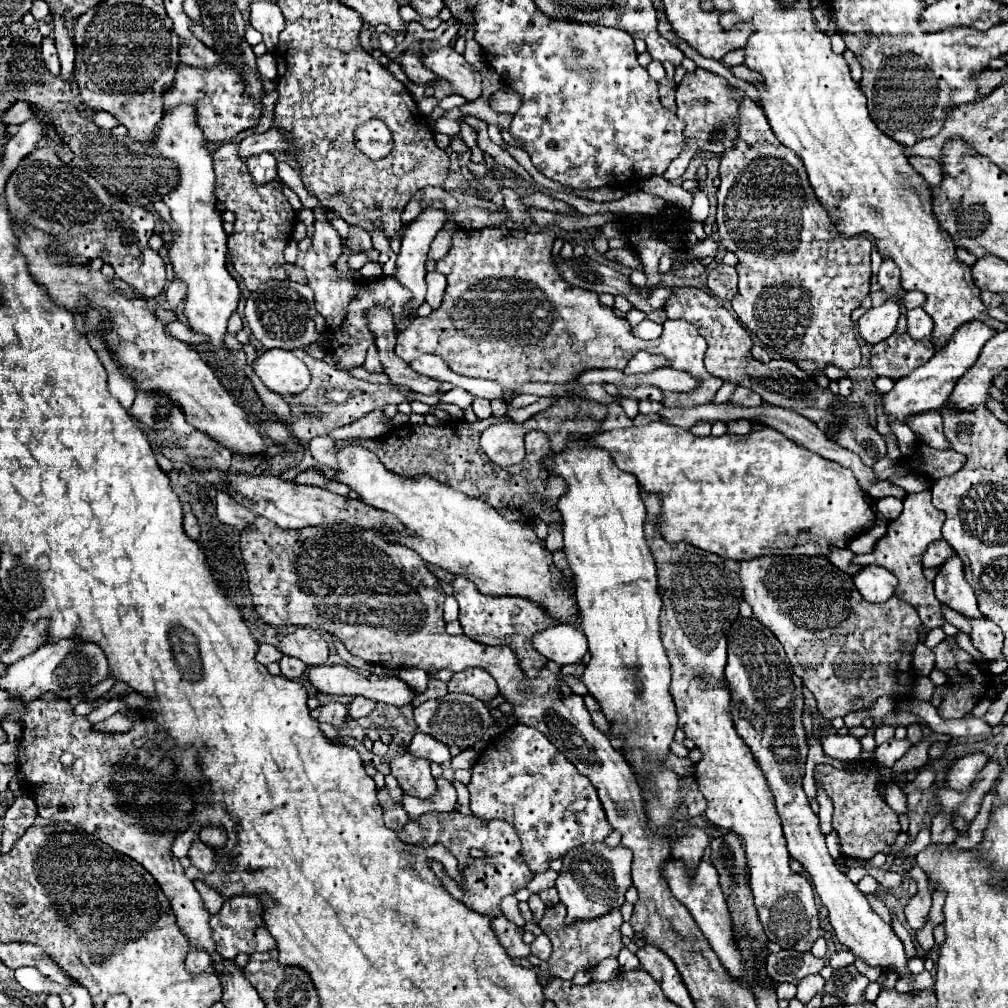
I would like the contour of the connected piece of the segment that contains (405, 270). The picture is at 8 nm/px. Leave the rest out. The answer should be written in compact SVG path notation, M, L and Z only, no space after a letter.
M431 200L431 204L427 208L423 208L423 212L411 222L407 224L407 230L405 230L405 236L401 240L401 252L399 252L399 258L397 258L397 274L395 278L413 292L413 300L409 302L407 306L407 312L409 310L417 310L419 304L425 300L425 262L427 262L427 252L429 252L429 246L433 242L433 238L437 236L437 232L445 226L445 222L449 220L449 214L443 206L441 200Z

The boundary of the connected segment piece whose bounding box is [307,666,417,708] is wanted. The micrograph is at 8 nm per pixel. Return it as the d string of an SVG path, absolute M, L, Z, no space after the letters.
M313 666L307 668L309 672L309 682L313 684L313 688L317 688L317 692L323 694L345 694L345 696L365 696L371 698L375 702L383 702L383 704L393 704L397 708L413 704L417 692L405 684L399 678L389 678L389 676L377 676L377 674L365 674L359 672L355 668L347 668L347 666Z

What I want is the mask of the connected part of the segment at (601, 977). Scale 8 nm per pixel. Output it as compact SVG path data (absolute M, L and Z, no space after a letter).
M605 958L591 970L591 980L593 982L607 982L607 980L613 980L613 976L617 976L617 972L619 972L617 958Z

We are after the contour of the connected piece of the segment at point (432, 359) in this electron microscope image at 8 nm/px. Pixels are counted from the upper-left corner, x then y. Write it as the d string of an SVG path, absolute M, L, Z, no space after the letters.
M423 354L419 360L415 360L411 364L411 368L427 378L435 378L439 382L447 382L451 376L451 368L445 364L445 360L441 360L439 356L433 354Z

